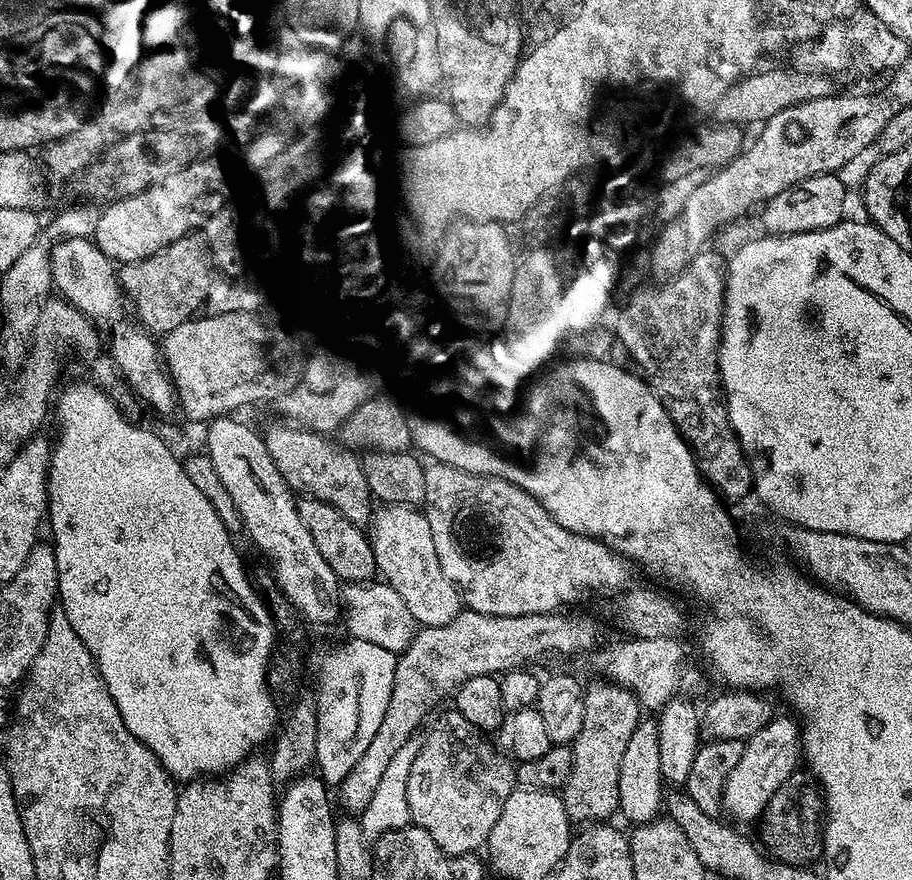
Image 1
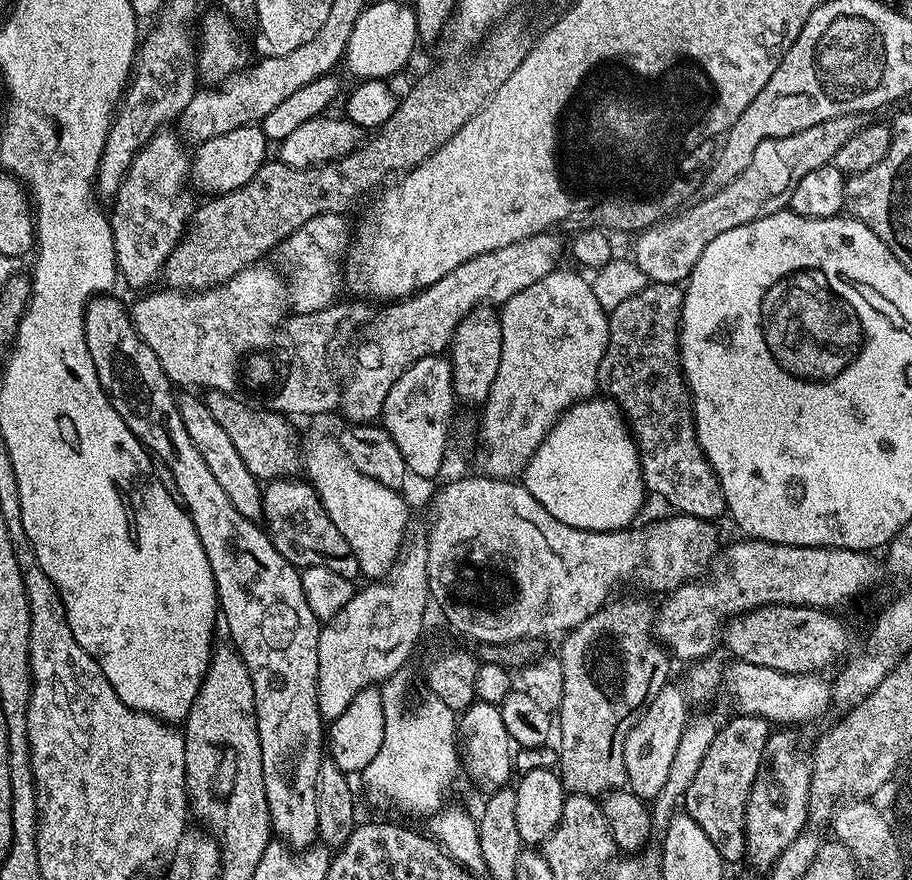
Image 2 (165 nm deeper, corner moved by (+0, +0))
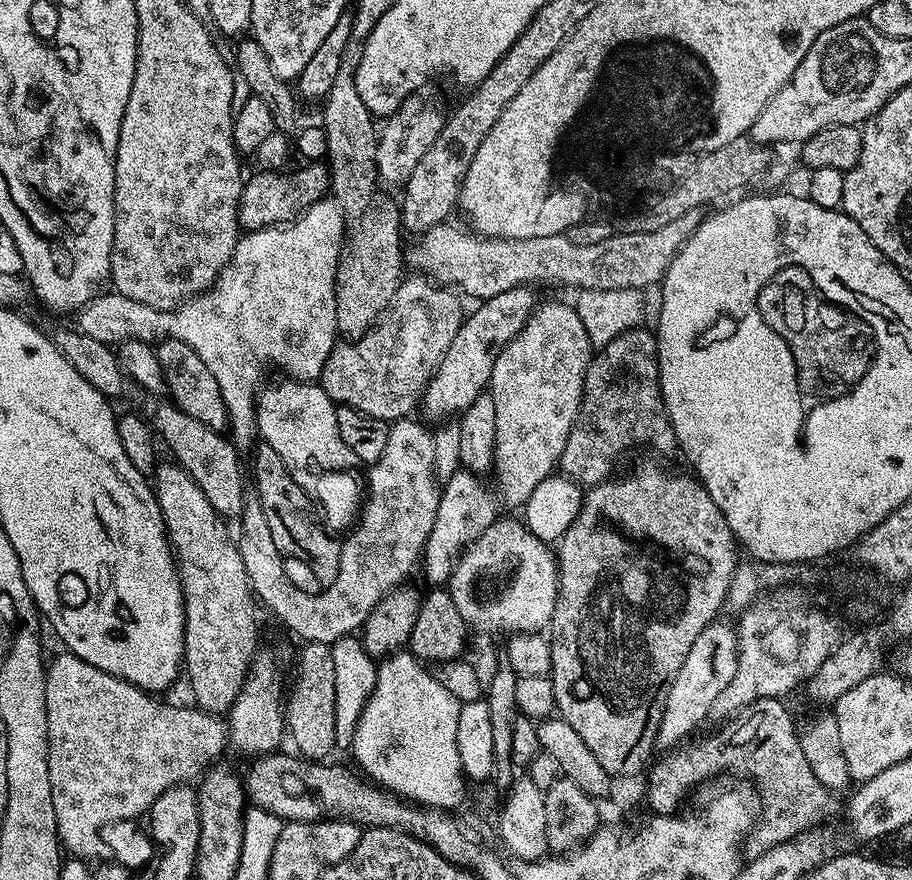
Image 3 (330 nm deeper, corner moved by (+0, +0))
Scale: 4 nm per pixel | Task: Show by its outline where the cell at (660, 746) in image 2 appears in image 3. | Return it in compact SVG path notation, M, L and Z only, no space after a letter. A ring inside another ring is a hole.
M715 620L708 624L686 654L682 667L678 670L677 677L671 683L667 694L666 706L663 707L662 722L656 731L656 748L672 750L681 743L683 736L691 734L692 730L705 718L709 717L714 704L714 699L726 688L727 683L734 678L737 670L737 636L736 628Z

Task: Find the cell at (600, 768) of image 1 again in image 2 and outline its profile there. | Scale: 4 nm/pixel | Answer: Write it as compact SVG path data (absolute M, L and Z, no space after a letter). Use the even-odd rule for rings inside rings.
M609 599L586 622L573 628L559 641L562 662L562 702L558 709L558 771L569 793L603 797L628 783L624 747L626 736L650 706L664 684L669 683L670 656L654 635L654 608L644 600Z

